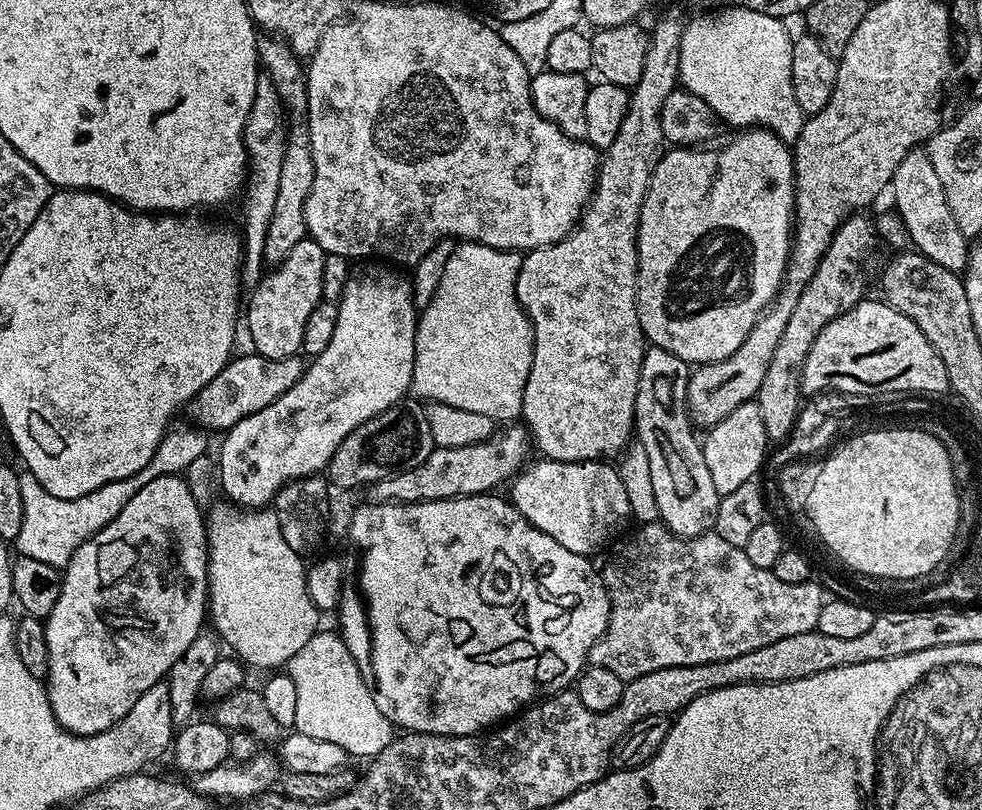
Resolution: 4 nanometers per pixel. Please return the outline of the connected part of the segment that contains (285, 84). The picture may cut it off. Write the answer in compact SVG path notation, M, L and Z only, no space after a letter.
M279 38L264 39L261 39L258 44L258 64L266 73L266 78L272 83L274 90L278 90L278 98L284 104L287 123L291 125L287 129L284 141L282 175L278 181L278 199L274 202L274 214L270 214L270 226L266 230L266 242L264 243L264 263L268 266L275 266L281 264L286 258L286 254L290 254L290 250L294 250L294 246L298 246L298 242L302 242L306 238L304 211L306 210L306 198L310 198L310 186L314 186L314 158L310 150L310 130L306 123L308 118L308 78L305 65L302 63L301 57L295 56L283 40Z

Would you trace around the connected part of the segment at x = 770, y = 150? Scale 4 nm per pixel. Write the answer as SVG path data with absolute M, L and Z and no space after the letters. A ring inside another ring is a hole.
M750 128L735 133L733 140L725 142L721 148L713 146L697 146L682 148L672 146L664 153L658 162L656 173L648 183L648 189L642 202L640 224L636 228L636 253L638 266L636 267L636 309L638 322L644 331L645 341L654 347L676 354L690 366L713 364L715 360L725 360L746 342L750 330L764 309L776 297L776 291L784 280L784 271L788 268L788 252L792 248L792 233L794 231L794 213L796 211L796 175L792 165L792 148L778 138L767 128Z

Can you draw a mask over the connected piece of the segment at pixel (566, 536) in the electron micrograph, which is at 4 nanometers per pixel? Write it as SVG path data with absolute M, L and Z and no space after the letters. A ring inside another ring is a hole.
M540 458L540 461L529 463L520 469L511 481L510 499L513 506L524 515L542 534L550 534L554 542L566 546L566 550L574 550L574 554L591 557L608 539L631 517L629 499L626 498L625 487L617 469L611 463L602 460L586 462L562 462Z

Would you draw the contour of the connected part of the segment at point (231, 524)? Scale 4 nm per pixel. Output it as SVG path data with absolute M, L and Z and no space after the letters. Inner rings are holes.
M223 502L224 504L216 504L212 509L206 512L206 531L208 533L208 607L210 613L210 624L216 627L216 632L233 648L235 655L239 657L245 665L253 664L256 668L272 668L268 670L280 670L287 665L290 658L294 658L294 654L298 654L298 650L302 650L302 646L306 646L306 642L310 642L310 638L321 627L320 616L321 609L316 607L316 603L310 598L308 593L308 574L306 564L302 556L290 548L289 543L282 538L281 527L278 526L278 515L272 510L241 510L237 505L231 502Z

